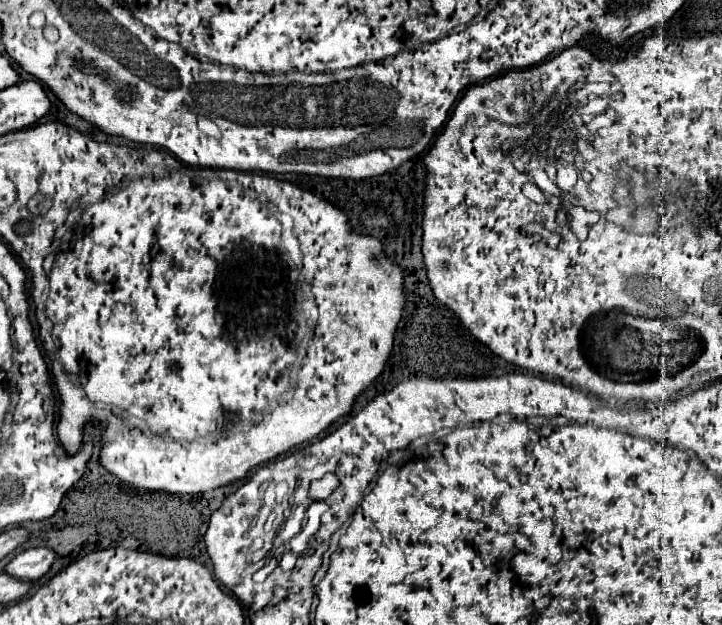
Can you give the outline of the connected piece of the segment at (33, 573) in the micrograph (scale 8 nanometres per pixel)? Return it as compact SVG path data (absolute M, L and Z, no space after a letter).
M48 547L26 549L6 565L6 573L14 575L16 579L38 579L52 569L54 561L56 561L56 551Z

